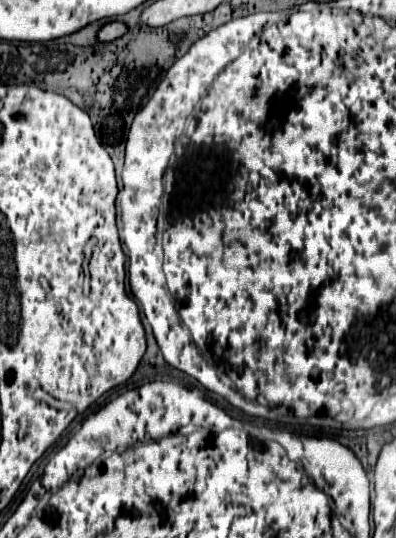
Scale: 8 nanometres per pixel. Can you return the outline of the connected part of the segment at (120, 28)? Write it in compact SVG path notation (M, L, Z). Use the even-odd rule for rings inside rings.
M111 21L103 25L99 31L99 41L115 41L117 37L123 37L127 33L127 25L123 21Z

